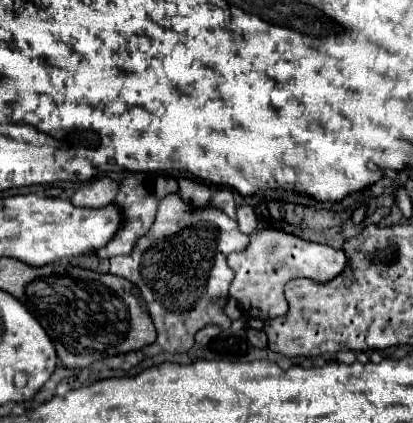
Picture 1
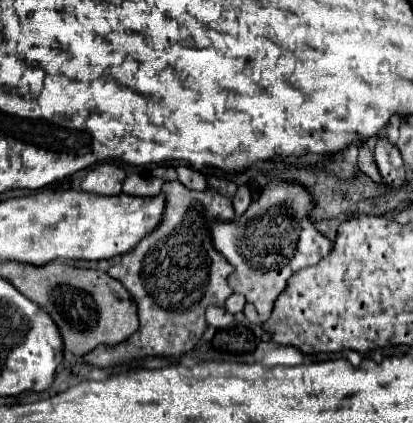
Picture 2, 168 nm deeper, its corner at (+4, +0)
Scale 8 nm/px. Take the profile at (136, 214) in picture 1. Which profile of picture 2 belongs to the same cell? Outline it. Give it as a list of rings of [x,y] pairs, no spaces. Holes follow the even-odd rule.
[[[131,173],[123,181],[123,193],[133,195],[133,197],[155,197],[161,193],[161,185],[163,185],[163,179],[153,179],[153,183],[151,183],[151,181],[143,179],[141,175]]]

